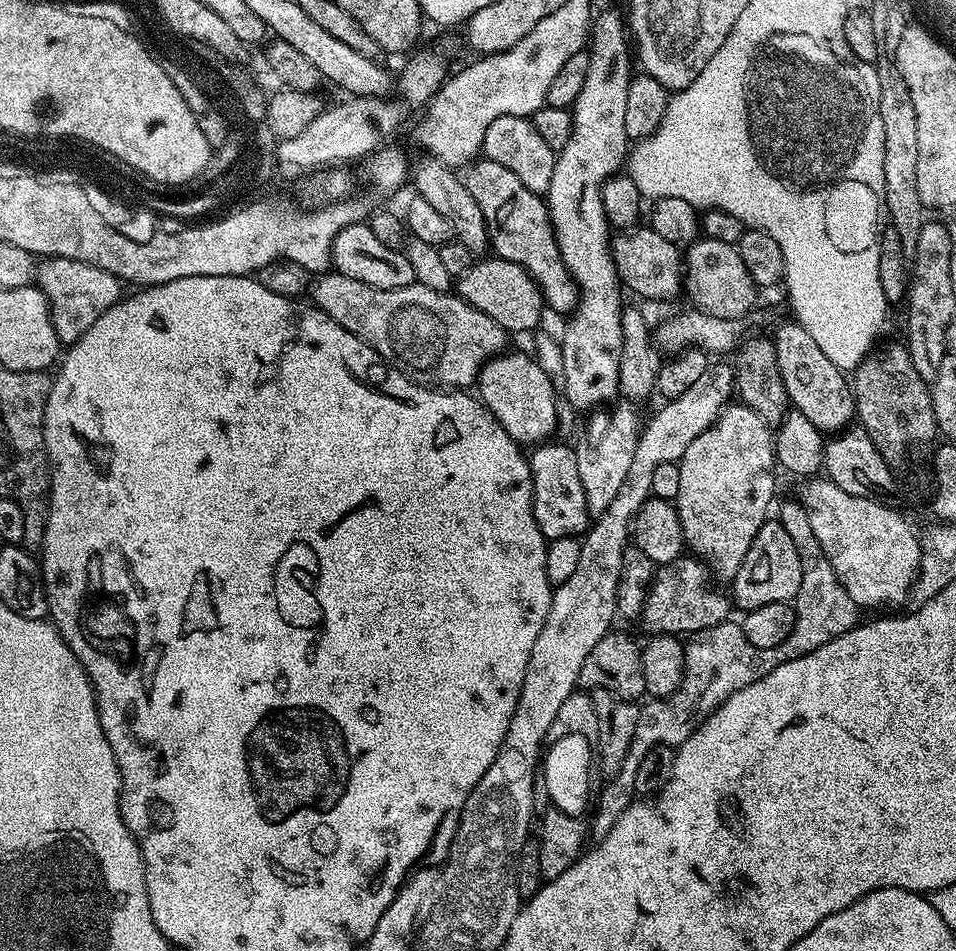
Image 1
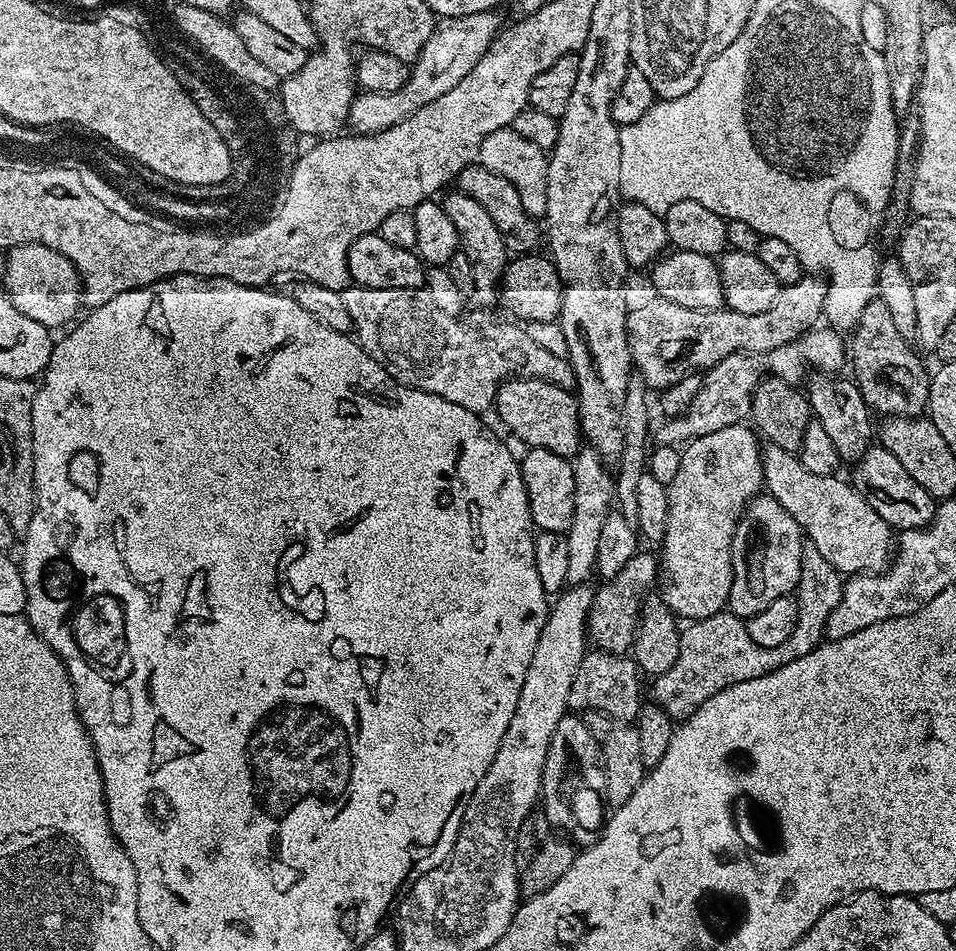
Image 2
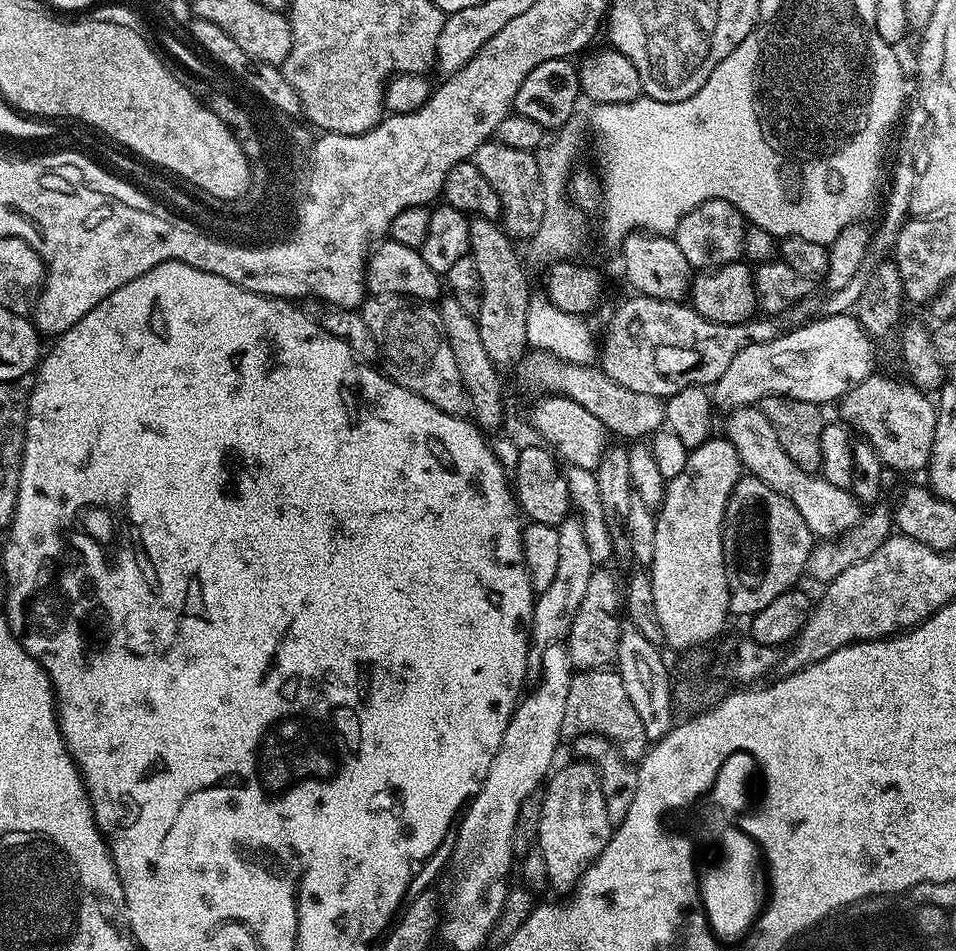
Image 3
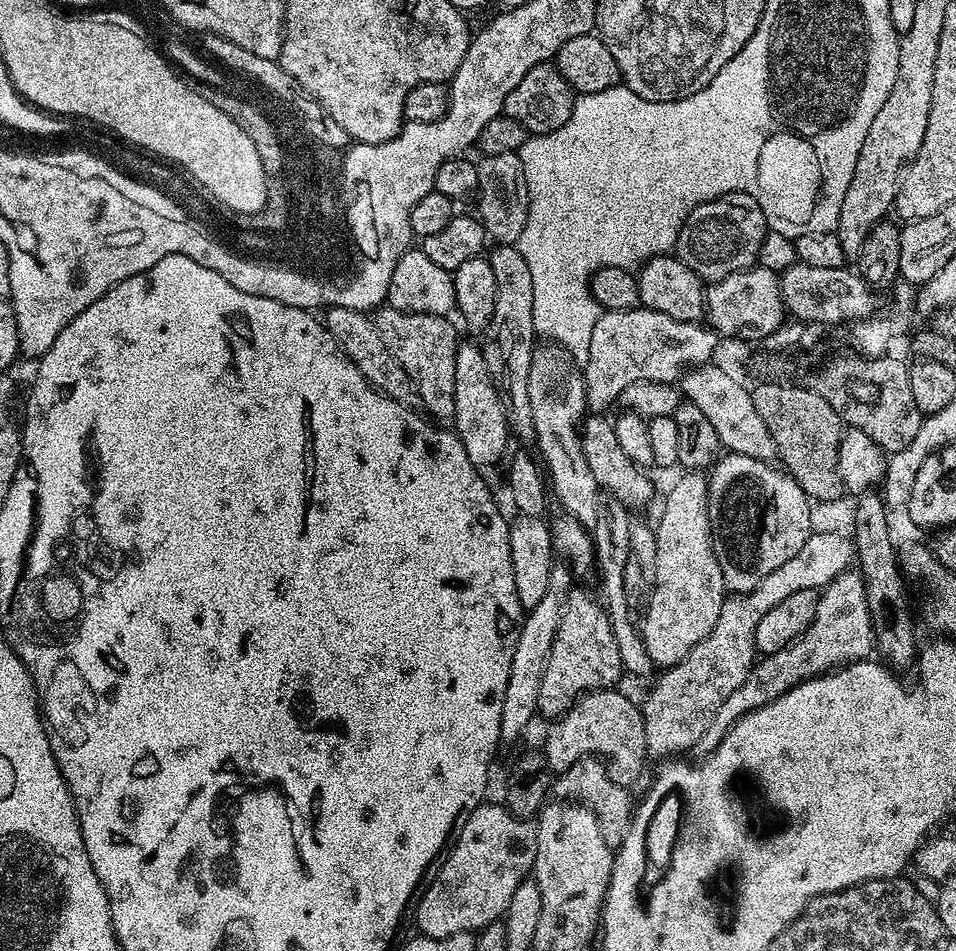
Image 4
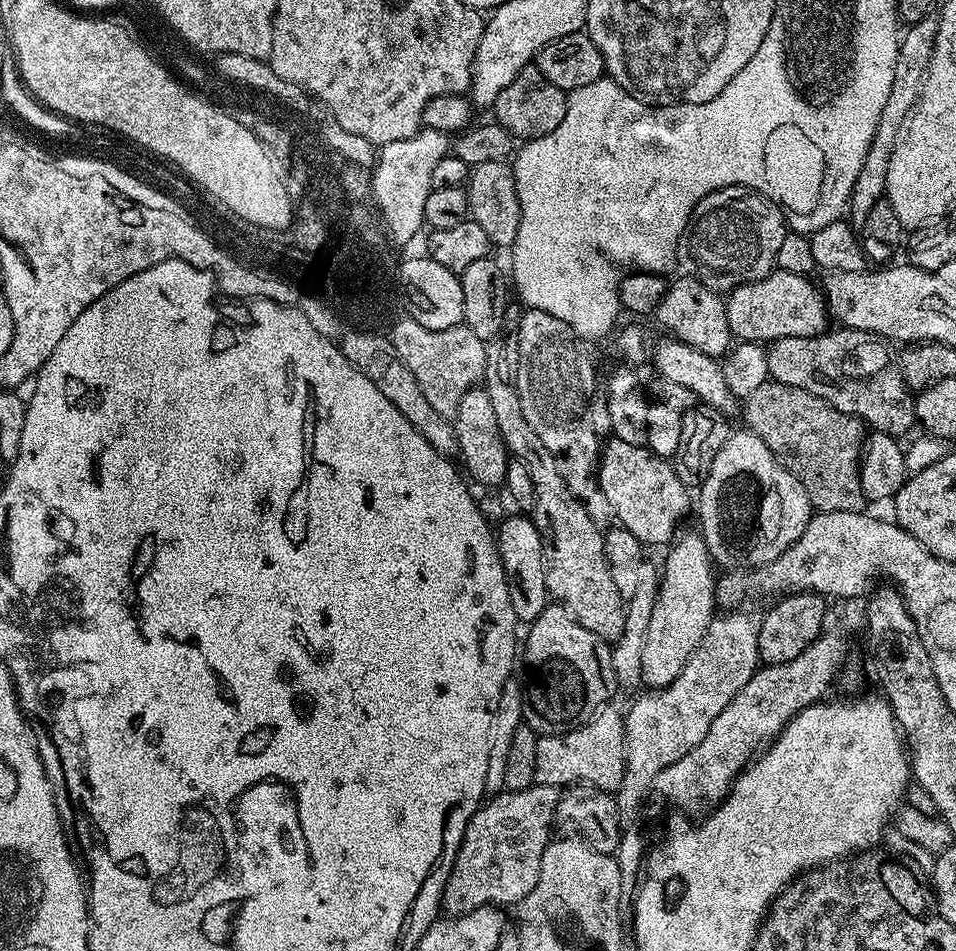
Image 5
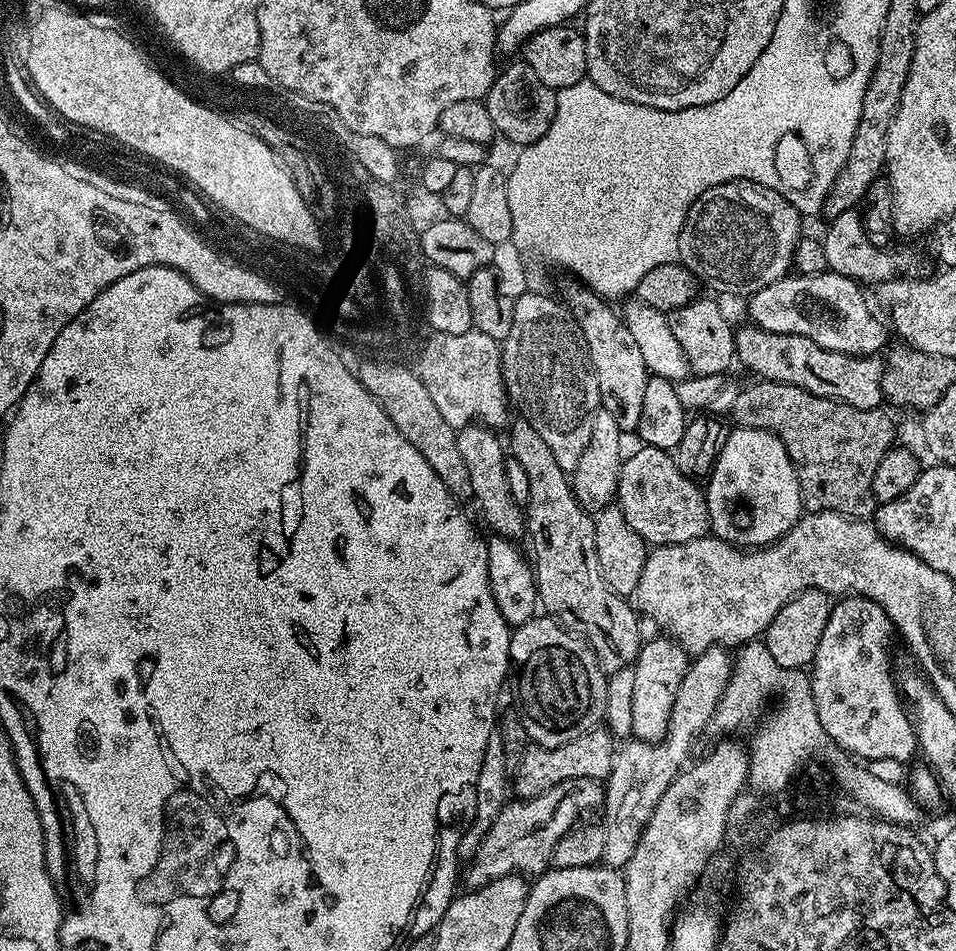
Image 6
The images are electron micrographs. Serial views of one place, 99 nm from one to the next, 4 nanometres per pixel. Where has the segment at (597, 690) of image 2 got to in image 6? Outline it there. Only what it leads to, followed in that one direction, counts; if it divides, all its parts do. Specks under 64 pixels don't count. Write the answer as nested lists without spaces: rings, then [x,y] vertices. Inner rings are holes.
[[[607,727],[591,728],[586,734],[578,734],[570,742],[557,748],[530,746],[522,754],[522,762],[514,768],[514,792],[519,799],[529,800],[538,794],[546,794],[554,786],[574,778],[594,778],[607,781],[611,774],[614,757],[614,736]]]

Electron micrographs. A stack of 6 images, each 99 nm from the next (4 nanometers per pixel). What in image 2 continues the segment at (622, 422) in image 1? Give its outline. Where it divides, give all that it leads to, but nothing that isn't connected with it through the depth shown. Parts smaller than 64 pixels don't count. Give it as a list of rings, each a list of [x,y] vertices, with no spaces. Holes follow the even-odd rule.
[[[587,446],[581,447],[572,460],[574,470],[574,518],[567,530],[569,585],[582,584],[596,570],[598,558],[598,537],[602,534],[602,522],[614,504],[614,476],[596,451]]]

